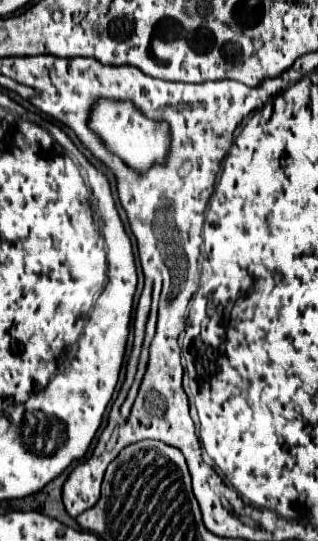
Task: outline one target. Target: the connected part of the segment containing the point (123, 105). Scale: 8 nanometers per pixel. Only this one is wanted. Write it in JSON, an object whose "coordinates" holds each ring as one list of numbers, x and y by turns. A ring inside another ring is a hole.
{"coordinates":[[99,98,89,112,87,126,99,136,103,146,121,158,121,162,137,172,145,172,155,164,163,164,167,158,165,148,171,144,171,128,165,124,165,120,153,120,147,118,133,102,121,102,121,100,109,100,109,98]]}

